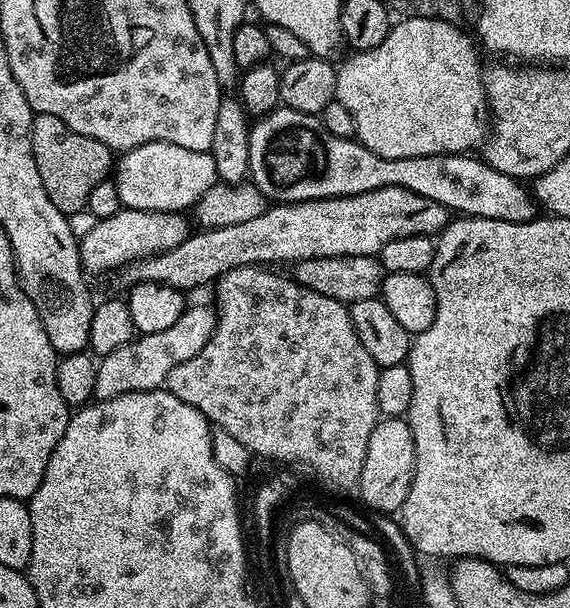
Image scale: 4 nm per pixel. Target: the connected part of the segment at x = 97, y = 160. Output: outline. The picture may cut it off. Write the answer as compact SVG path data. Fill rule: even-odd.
M41 112L33 115L28 136L32 140L32 157L38 168L38 178L42 178L42 186L50 202L54 202L54 206L58 206L58 210L69 218L75 212L85 211L94 186L109 179L113 171L113 149L94 138L86 138L86 134L70 130L70 126L62 122L62 118L54 118L54 114Z

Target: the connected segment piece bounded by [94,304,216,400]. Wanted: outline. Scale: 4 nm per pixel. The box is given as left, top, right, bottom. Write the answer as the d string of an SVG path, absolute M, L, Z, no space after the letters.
M196 304L185 307L183 314L167 330L158 334L143 334L129 344L114 350L99 361L96 369L96 400L109 400L123 392L149 392L163 385L164 379L182 362L190 362L194 354L206 346L216 329L215 307Z

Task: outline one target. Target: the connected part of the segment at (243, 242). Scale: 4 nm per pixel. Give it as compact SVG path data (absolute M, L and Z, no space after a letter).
M398 186L353 196L331 196L293 204L273 203L258 218L225 228L196 230L170 250L122 269L125 285L158 282L171 288L200 288L247 264L276 264L279 260L313 260L331 256L376 256L394 238L435 237L448 224L450 209Z

